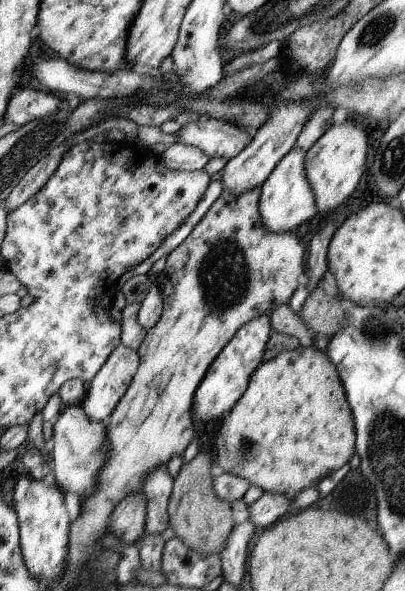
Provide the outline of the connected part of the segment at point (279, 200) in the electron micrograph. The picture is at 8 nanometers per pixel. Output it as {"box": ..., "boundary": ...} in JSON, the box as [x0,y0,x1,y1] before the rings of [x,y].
{"box":[259,148,317,234],"boundary":[[[301,148],[291,149],[281,158],[281,162],[275,166],[269,178],[262,184],[259,214],[261,214],[263,226],[273,234],[282,232],[293,234],[305,220],[309,220],[311,216],[317,214],[315,194],[305,176],[305,154],[306,152],[303,152]]]}

